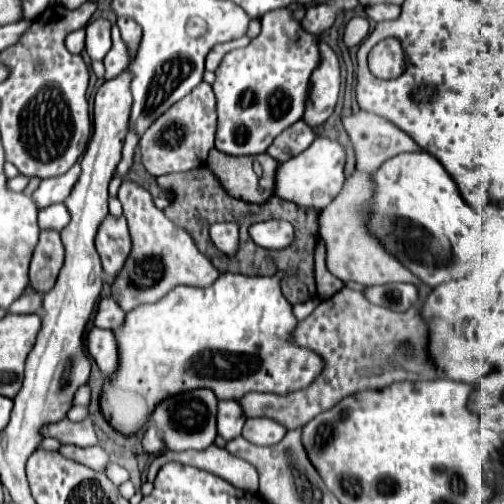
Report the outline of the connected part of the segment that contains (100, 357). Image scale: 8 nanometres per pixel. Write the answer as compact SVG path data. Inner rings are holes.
M93 327L87 335L87 347L89 353L95 357L101 373L107 379L113 379L119 365L119 345L113 331Z

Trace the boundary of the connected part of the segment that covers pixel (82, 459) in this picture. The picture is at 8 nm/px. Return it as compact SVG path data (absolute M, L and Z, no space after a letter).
M61 445L59 451L65 457L69 457L69 459L73 459L77 463L83 463L83 465L95 469L95 471L103 471L111 463L109 453L103 447L99 447L99 445L85 447L85 449L83 447L77 447L77 445Z

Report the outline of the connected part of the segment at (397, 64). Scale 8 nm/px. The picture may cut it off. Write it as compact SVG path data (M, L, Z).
M381 41L377 45L377 51L381 51L381 53L377 53L377 51L369 53L369 69L377 77L383 77L383 79L399 77L407 69L405 51L403 51L403 47L399 47L401 43L395 41L393 45L397 45L397 51L391 49L391 41Z

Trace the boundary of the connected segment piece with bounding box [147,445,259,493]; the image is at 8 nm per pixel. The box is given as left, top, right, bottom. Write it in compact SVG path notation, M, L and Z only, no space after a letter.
M215 445L207 447L205 451L181 451L181 453L165 451L157 459L153 459L153 463L149 465L147 479L153 481L157 471L165 463L171 463L171 461L209 471L209 473L229 481L231 485L235 485L236 488L243 489L243 491L251 491L251 493L258 491L259 476L255 467L247 463L245 459L235 457L229 451L219 449Z

